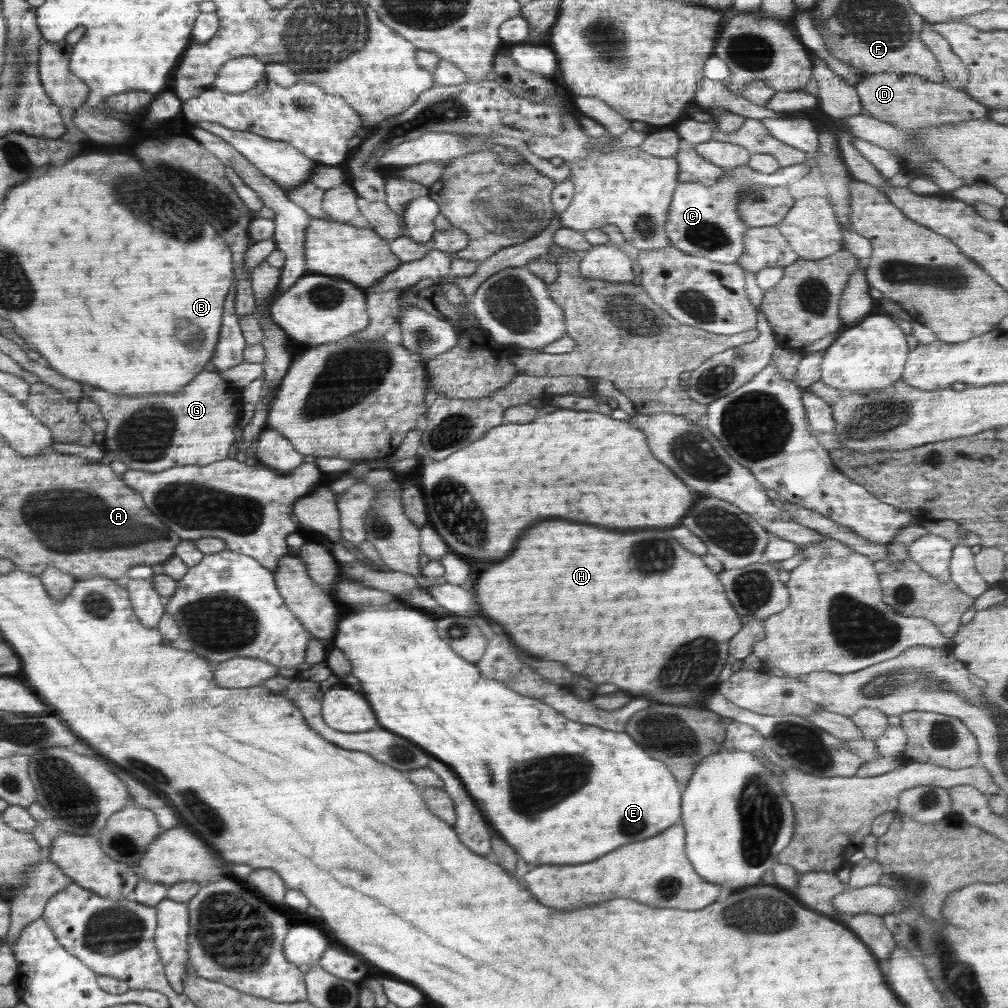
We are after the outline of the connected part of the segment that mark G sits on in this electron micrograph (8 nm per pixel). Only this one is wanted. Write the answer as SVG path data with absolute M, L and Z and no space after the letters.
M200 371L190 384L174 394L148 394L148 396L125 395L102 390L91 384L81 383L83 394L100 407L107 422L105 439L110 453L123 462L128 469L162 473L173 466L209 465L226 459L233 442L234 428L238 425L243 410L242 389L225 381L217 372Z

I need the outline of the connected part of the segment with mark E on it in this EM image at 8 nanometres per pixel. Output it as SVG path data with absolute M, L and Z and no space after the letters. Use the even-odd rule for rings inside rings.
M392 601L388 604L373 607L370 605L358 605L343 610L337 622L337 632L333 638L332 647L341 650L350 661L352 676L360 680L360 690L370 692L366 694L366 700L370 702L377 721L384 729L400 734L400 737L419 745L427 754L440 762L448 765L455 772L456 776L462 781L468 794L476 802L483 804L483 816L497 830L501 838L508 843L517 854L530 865L577 865L590 862L600 858L602 854L610 852L612 848L630 844L630 842L640 842L656 836L659 832L677 824L683 824L681 819L681 796L680 784L670 772L670 769L663 763L654 760L644 752L642 746L638 746L625 731L614 732L599 726L582 724L566 718L558 713L548 704L522 696L514 690L506 687L502 682L496 680L486 680L482 677L479 668L475 663L468 662L455 650L450 648L448 642L442 642L436 628L436 619L430 613L422 611L405 604L402 601ZM550 758L554 758L554 770L548 772Z

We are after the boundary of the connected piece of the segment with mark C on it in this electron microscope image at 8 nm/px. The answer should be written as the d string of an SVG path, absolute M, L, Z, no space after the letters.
M808 161L789 167L780 167L772 174L762 174L745 165L726 167L725 175L712 186L699 185L693 182L678 183L664 220L664 230L672 245L685 254L703 257L713 262L733 264L745 251L744 234L749 230L738 216L738 203L743 197L745 188L751 184L757 186L788 186L812 172L812 163Z

